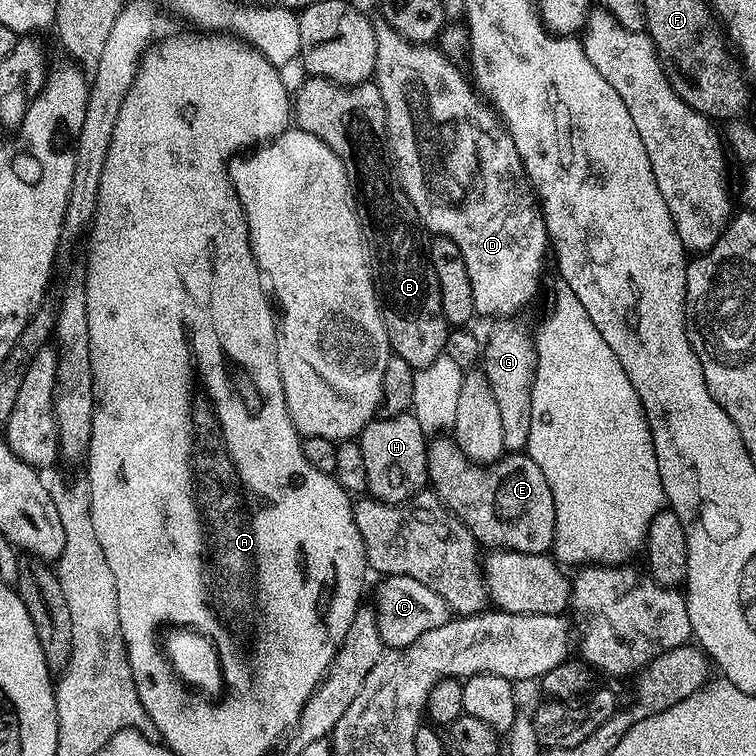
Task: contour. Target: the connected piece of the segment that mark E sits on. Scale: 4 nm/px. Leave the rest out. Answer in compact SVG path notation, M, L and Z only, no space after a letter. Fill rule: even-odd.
M452 438L433 439L428 446L428 479L431 491L469 528L477 545L488 550L507 550L539 556L552 552L552 543L556 537L554 494L550 490L550 482L546 482L546 474L538 470L538 462L534 462L526 454L504 454L487 470L481 470L464 456Z

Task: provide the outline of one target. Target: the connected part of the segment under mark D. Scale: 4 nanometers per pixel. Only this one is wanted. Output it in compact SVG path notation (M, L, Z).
M381 23L377 27L374 82L382 94L382 102L386 110L386 118L388 119L386 144L390 149L391 159L394 161L394 171L400 181L400 187L410 198L421 225L429 233L432 231L432 234L436 236L446 237L450 242L454 242L454 246L458 246L458 250L462 250L462 262L466 262L466 274L470 274L470 286L474 290L476 316L480 318L482 316L512 316L515 312L522 311L535 298L536 291L540 288L540 271L544 268L544 255L549 255L550 252L548 231L546 230L542 205L532 190L532 183L528 181L528 175L522 166L522 158L518 154L507 128L504 127L495 111L474 91L469 77L465 73L464 76L436 49L436 46L412 44L386 23Z

